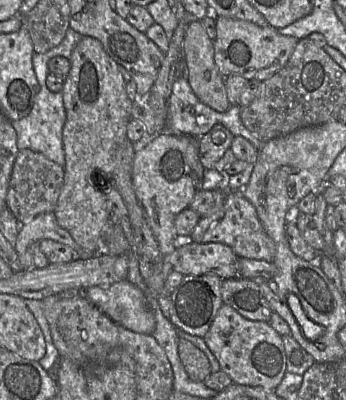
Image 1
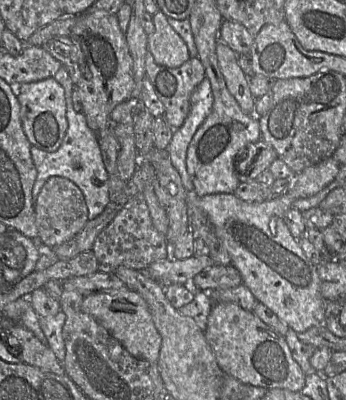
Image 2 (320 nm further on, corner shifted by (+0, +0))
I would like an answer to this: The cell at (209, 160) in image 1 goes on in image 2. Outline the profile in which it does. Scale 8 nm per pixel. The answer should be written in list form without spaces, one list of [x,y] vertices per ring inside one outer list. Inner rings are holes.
[[[262,137],[252,144],[248,144],[242,149],[243,152],[239,156],[239,166],[246,167],[247,170],[239,170],[237,159],[238,155],[233,160],[235,163],[236,175],[245,176],[246,178],[256,179],[257,174],[268,169],[273,161],[278,158],[275,149],[265,142]]]

